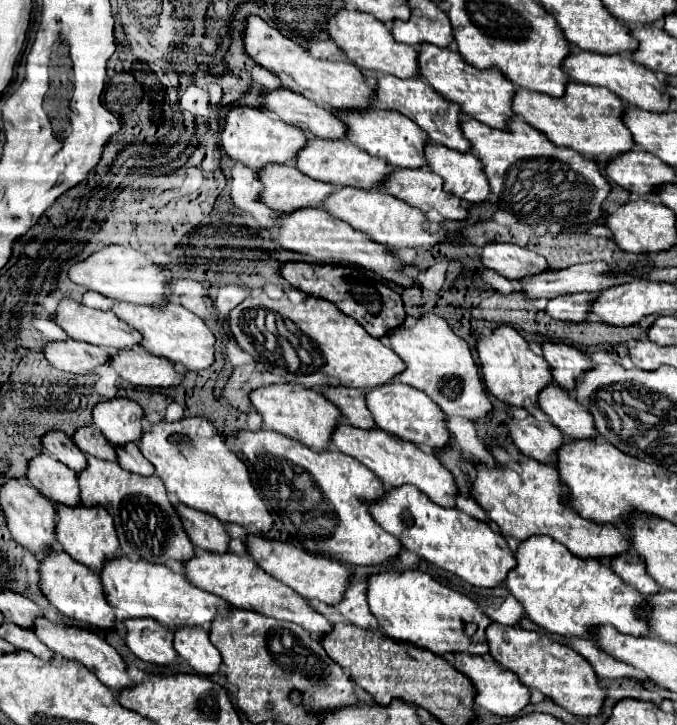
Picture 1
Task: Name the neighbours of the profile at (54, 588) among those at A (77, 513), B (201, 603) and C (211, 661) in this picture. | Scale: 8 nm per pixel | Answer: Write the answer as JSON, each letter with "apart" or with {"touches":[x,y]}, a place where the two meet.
{"A":{"touches":[76,560]},"B":{"touches":[103,591]},"C":"apart"}

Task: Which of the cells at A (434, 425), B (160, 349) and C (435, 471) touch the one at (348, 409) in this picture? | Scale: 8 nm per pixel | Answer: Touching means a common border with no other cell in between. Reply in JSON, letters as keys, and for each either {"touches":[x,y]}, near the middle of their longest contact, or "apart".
{"A":{"touches":[368,409]},"B":"apart","C":{"touches":[357,426]}}

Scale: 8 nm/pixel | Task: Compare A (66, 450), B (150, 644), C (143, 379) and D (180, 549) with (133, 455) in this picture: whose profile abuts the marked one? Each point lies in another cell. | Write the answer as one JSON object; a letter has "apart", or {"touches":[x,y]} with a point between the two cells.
{"A":"apart","B":"apart","C":"apart","D":{"touches":[132,471]}}

